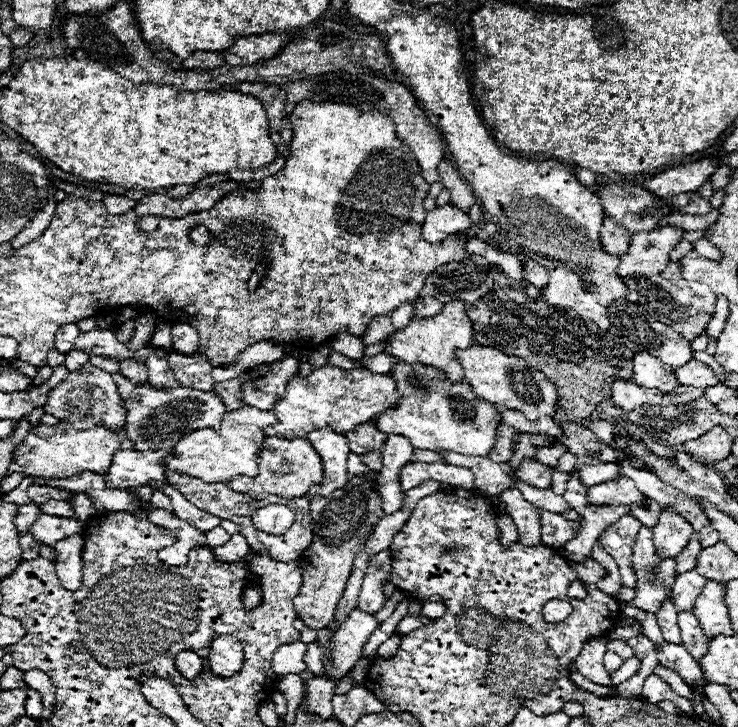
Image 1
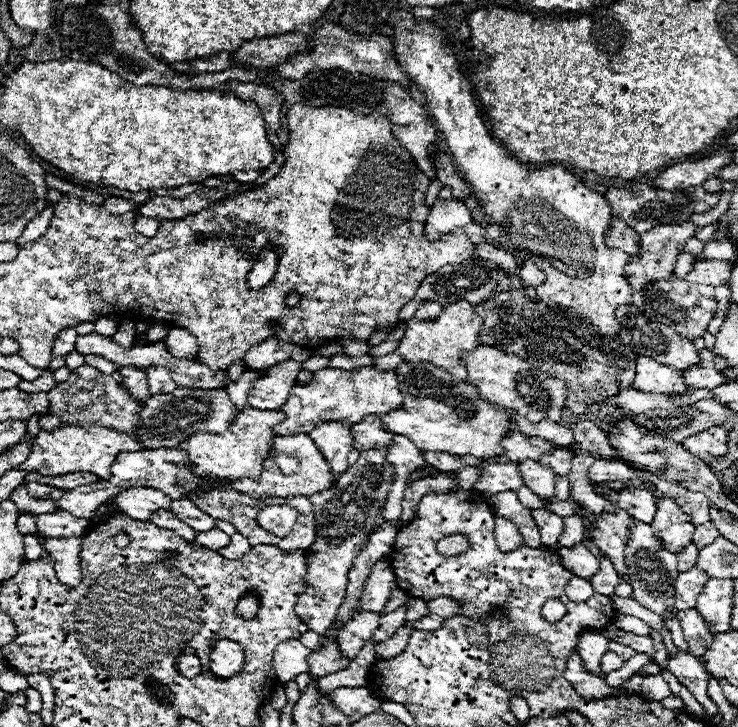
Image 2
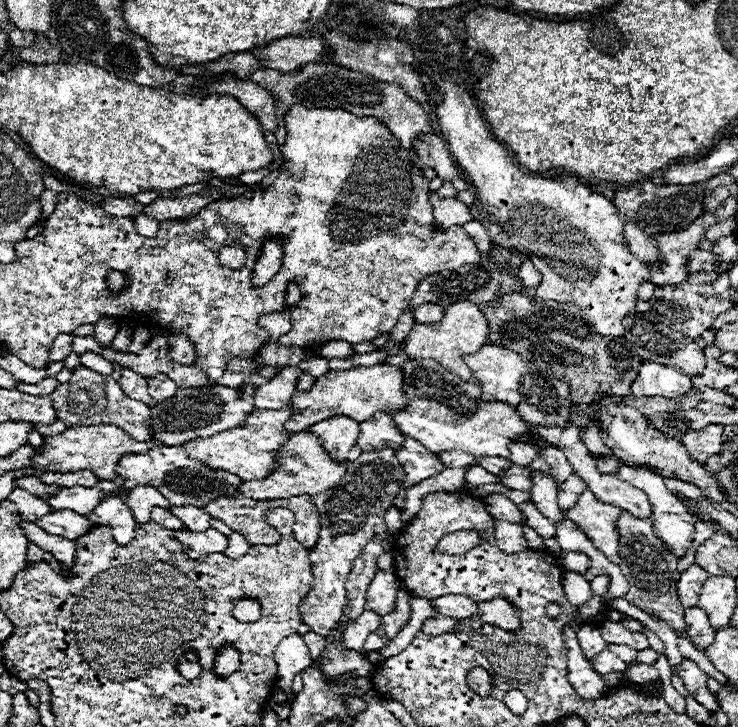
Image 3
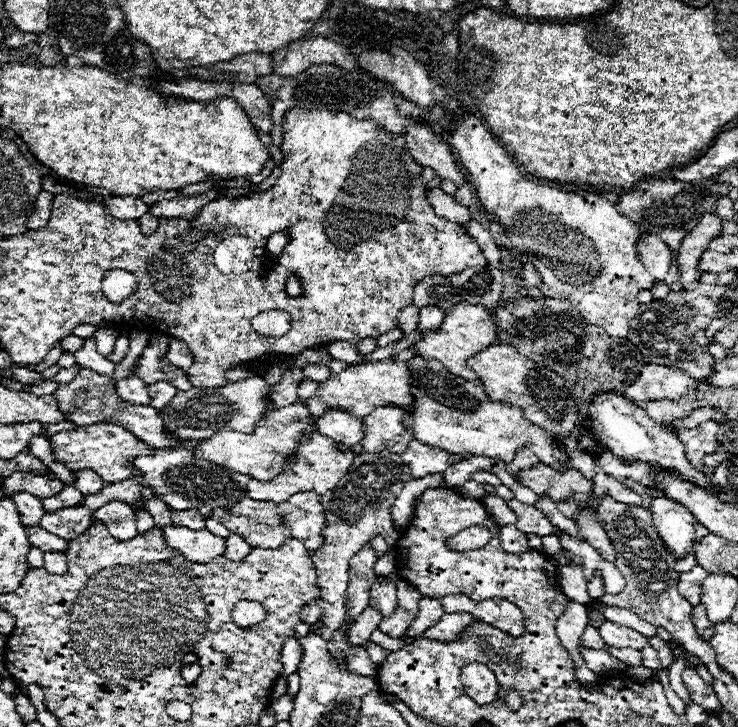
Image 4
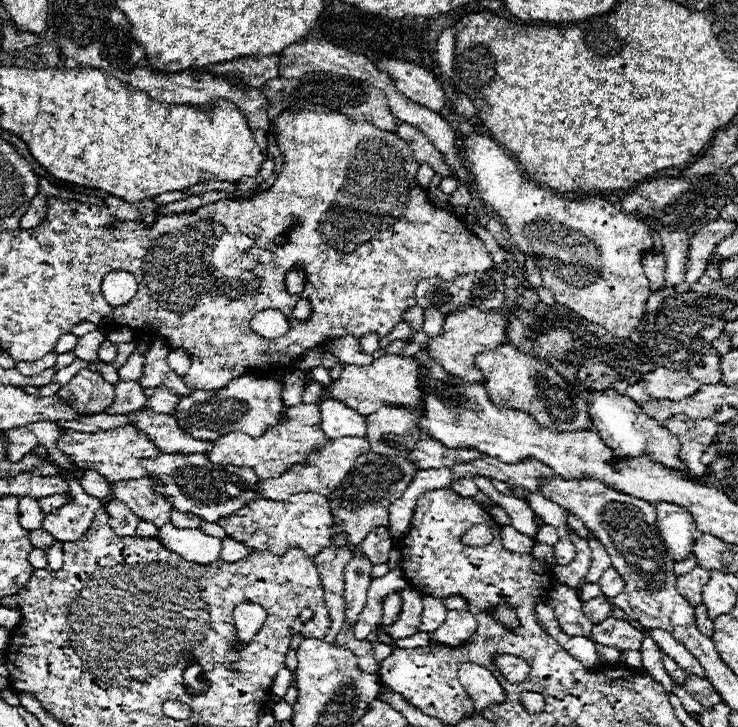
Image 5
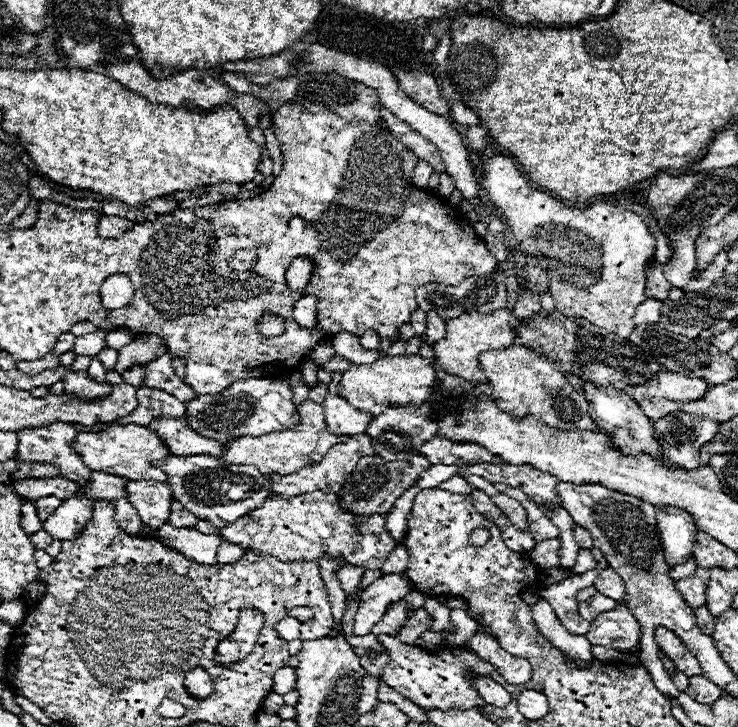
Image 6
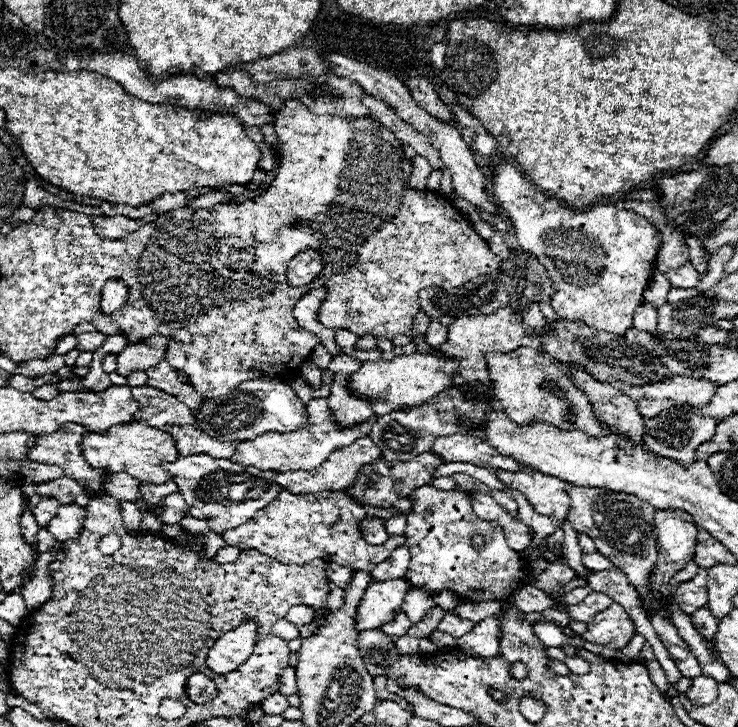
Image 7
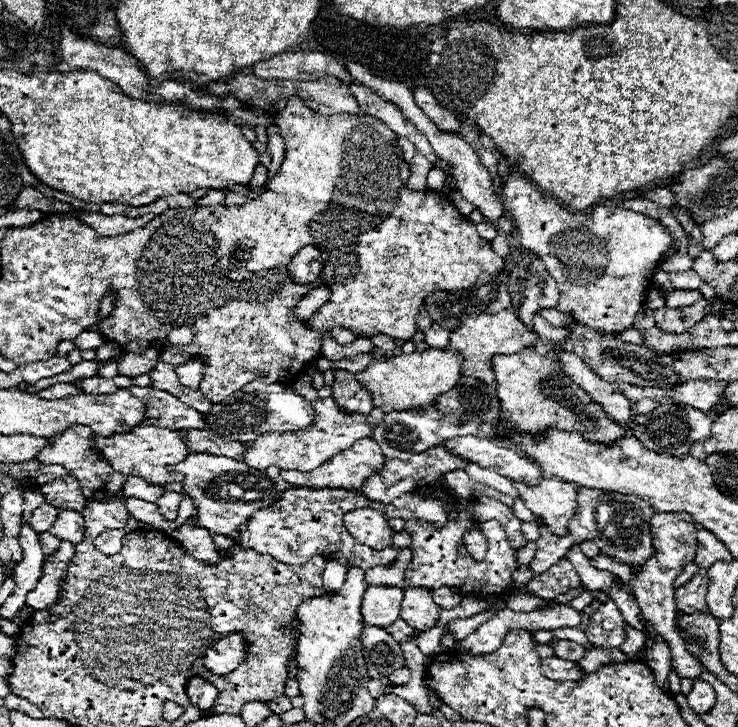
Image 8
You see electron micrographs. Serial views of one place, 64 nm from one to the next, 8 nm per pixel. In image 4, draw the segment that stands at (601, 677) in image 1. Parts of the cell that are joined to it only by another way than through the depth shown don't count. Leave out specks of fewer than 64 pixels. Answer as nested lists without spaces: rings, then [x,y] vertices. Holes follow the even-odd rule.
[[[588,626],[588,628],[582,632],[580,644],[586,646],[586,648],[592,648],[592,650],[602,650],[602,648],[606,648],[606,644],[604,644],[604,642],[600,640],[600,636],[598,636],[598,628],[594,628],[594,626]]]

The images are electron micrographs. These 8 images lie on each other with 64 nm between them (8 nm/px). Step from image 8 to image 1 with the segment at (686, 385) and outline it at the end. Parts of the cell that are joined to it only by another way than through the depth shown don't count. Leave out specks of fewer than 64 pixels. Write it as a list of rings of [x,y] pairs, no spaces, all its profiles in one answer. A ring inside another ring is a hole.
[[[638,352],[638,354],[634,354],[632,362],[634,362],[632,380],[642,384],[644,388],[658,388],[660,392],[668,394],[678,386],[676,378],[672,376],[670,366],[662,364],[656,356],[652,356],[648,352]]]

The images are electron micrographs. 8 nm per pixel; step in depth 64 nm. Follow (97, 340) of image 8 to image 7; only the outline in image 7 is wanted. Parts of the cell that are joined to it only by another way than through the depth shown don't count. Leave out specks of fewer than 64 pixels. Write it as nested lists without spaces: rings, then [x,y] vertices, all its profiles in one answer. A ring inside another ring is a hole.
[[[86,332],[86,334],[80,334],[80,336],[76,336],[78,338],[78,346],[76,346],[76,350],[78,352],[96,352],[102,344],[104,344],[104,340],[106,340],[106,336],[102,334],[102,332]]]

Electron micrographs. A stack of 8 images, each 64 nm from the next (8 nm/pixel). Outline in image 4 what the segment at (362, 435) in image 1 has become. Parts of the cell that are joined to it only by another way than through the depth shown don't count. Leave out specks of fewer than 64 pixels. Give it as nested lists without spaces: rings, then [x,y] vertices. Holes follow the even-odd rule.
[[[390,406],[376,408],[370,416],[366,416],[364,438],[360,440],[364,452],[384,452],[384,450],[390,450],[394,454],[406,452],[408,442],[414,436],[402,426],[404,416],[408,416],[406,410]]]

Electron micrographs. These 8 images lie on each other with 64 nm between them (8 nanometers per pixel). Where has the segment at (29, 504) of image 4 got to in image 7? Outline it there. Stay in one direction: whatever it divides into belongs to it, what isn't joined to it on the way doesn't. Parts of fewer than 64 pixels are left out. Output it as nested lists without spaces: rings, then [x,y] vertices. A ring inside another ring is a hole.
[[[24,506],[24,512],[22,512],[22,520],[20,520],[20,528],[22,528],[22,532],[24,532],[24,540],[28,540],[30,544],[34,542],[34,536],[36,536],[36,532],[40,530],[40,526],[38,526],[38,522],[34,520],[34,514]]]

